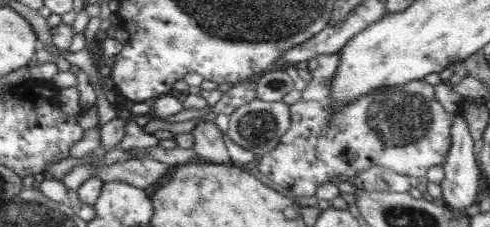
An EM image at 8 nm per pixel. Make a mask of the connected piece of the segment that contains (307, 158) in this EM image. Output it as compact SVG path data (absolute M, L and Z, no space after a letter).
M322 54L317 55L314 59L307 61L307 71L311 73L311 81L307 83L307 86L301 91L301 99L290 106L290 120L291 125L287 129L287 133L281 137L279 143L269 151L269 153L258 157L254 163L254 169L259 170L259 173L267 179L271 179L275 183L277 188L283 188L285 191L289 191L295 197L313 197L316 195L317 189L329 182L331 177L338 177L339 175L347 175L347 177L353 179L357 173L361 171L367 171L369 167L377 165L377 167L385 167L387 169L393 169L395 173L401 173L401 175L409 175L409 177L425 177L429 167L433 165L443 165L447 159L447 152L449 152L449 146L451 146L451 124L453 124L453 118L457 116L456 113L449 113L439 103L439 100L435 97L433 86L425 82L424 79L417 79L417 81L409 81L405 85L395 85L395 87L385 87L373 89L369 94L357 97L353 99L351 103L343 105L343 107L337 107L333 109L333 93L331 93L331 84L333 84L333 76L337 72L338 56L336 54Z

